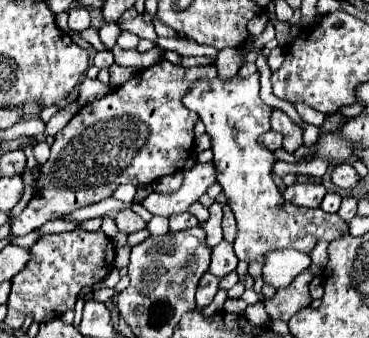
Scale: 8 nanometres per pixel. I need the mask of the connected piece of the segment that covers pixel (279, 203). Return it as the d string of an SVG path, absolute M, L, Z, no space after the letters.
M259 72L229 82L221 82L219 78L213 82L195 82L185 94L183 104L199 114L207 134L211 136L213 160L219 170L217 182L221 184L237 220L235 254L239 260L255 260L263 264L267 252L283 248L309 254L317 242L333 242L349 232L349 224L343 222L339 214L327 214L321 212L321 208L309 210L285 204L285 198L277 190L271 178L275 156L257 142L257 138L269 130L271 116L271 108L259 98Z

